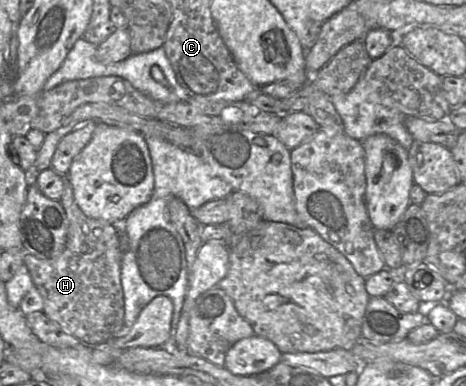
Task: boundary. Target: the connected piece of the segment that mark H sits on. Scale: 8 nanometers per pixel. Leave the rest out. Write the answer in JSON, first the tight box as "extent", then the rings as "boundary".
{"extent":[24,180,124,346],"boundary":[[[66,180],[60,202],[68,220],[64,251],[56,258],[43,260],[25,254],[24,266],[43,298],[43,313],[61,329],[88,346],[106,345],[124,329],[124,300],[121,286],[120,227],[89,218],[77,205]]]}

